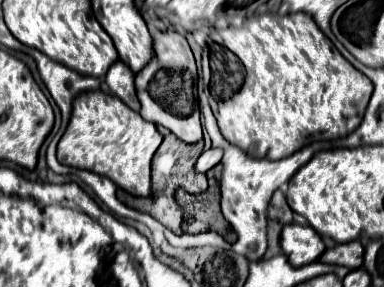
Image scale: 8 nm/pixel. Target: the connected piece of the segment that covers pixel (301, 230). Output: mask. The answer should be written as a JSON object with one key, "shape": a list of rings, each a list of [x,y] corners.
{"shape":[[[298,223],[284,225],[280,233],[280,245],[294,267],[302,267],[316,261],[324,251],[322,237],[312,227],[302,227]]]}

